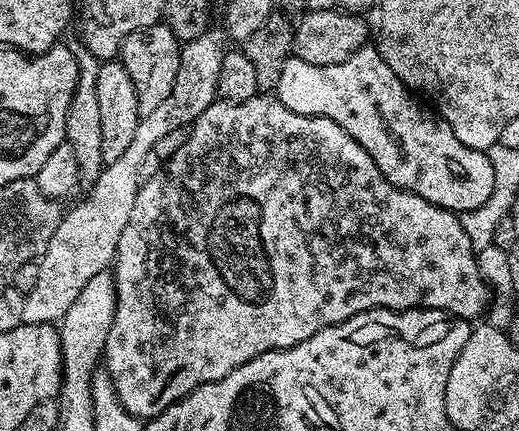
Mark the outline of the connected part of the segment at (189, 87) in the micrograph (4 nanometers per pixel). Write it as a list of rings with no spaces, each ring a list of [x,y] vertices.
[[[205,32],[183,43],[170,96],[166,96],[153,112],[141,117],[126,151],[117,160],[105,165],[98,180],[87,189],[88,194],[74,208],[67,209],[58,228],[54,228],[50,245],[38,259],[38,281],[33,290],[24,296],[22,322],[59,323],[91,277],[111,267],[119,237],[130,220],[130,211],[134,208],[136,194],[142,185],[142,166],[146,158],[149,159],[163,135],[178,128],[191,127],[198,116],[217,99],[218,72],[223,53],[224,46],[212,32]]]

